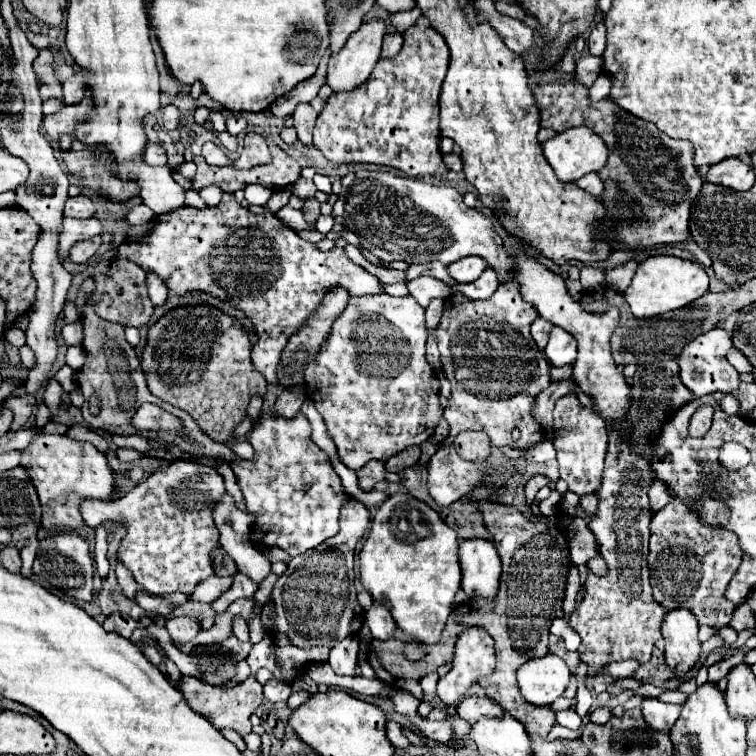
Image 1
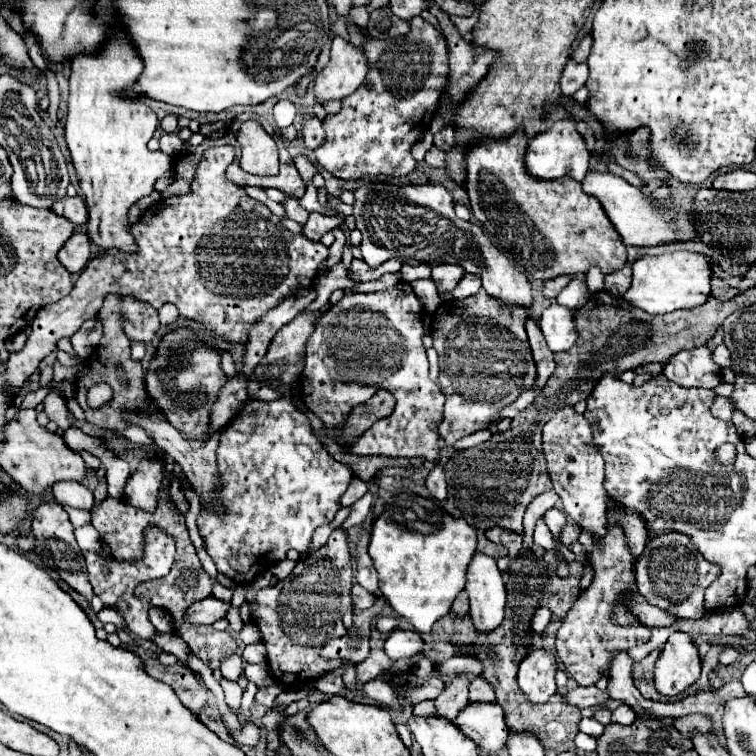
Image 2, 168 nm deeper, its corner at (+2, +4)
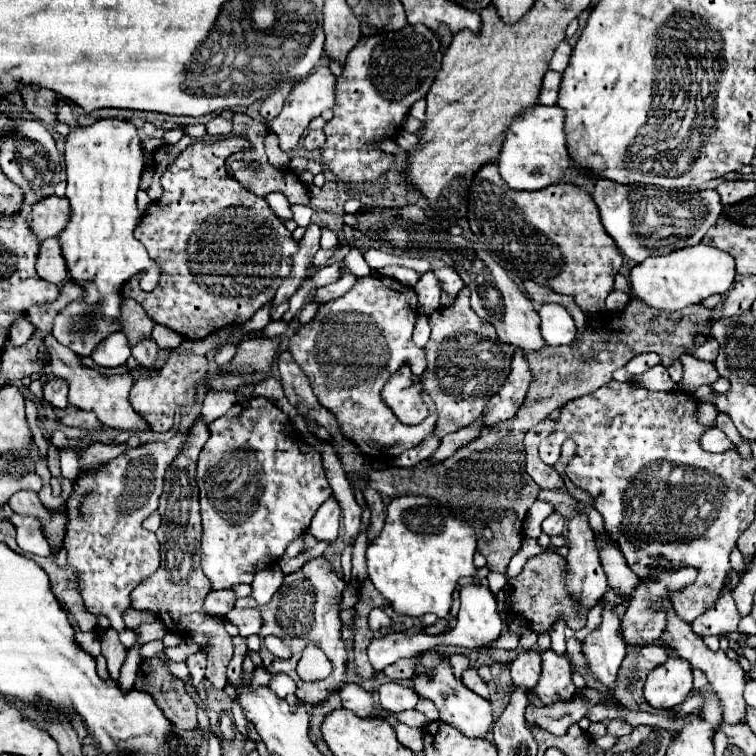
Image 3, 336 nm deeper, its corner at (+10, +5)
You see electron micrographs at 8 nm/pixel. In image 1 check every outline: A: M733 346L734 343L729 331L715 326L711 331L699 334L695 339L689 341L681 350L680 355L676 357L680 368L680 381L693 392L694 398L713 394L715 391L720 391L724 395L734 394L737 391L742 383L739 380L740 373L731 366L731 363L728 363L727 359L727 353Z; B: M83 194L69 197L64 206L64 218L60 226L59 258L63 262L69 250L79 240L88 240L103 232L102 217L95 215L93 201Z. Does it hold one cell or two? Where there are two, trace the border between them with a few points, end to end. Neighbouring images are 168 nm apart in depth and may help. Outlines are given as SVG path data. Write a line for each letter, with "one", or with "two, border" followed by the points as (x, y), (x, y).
A: one
B: two, border (95, 215), (87, 218), (64, 218)

